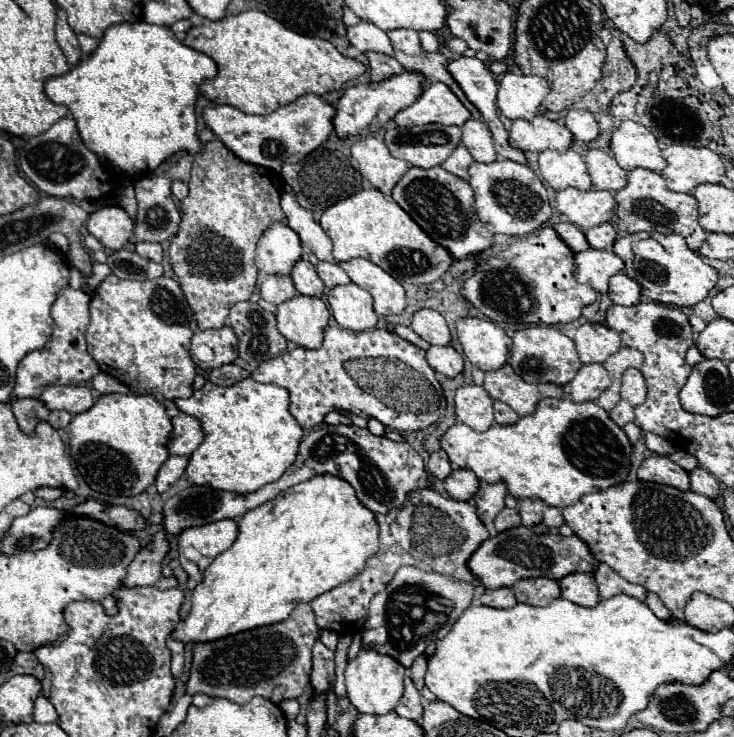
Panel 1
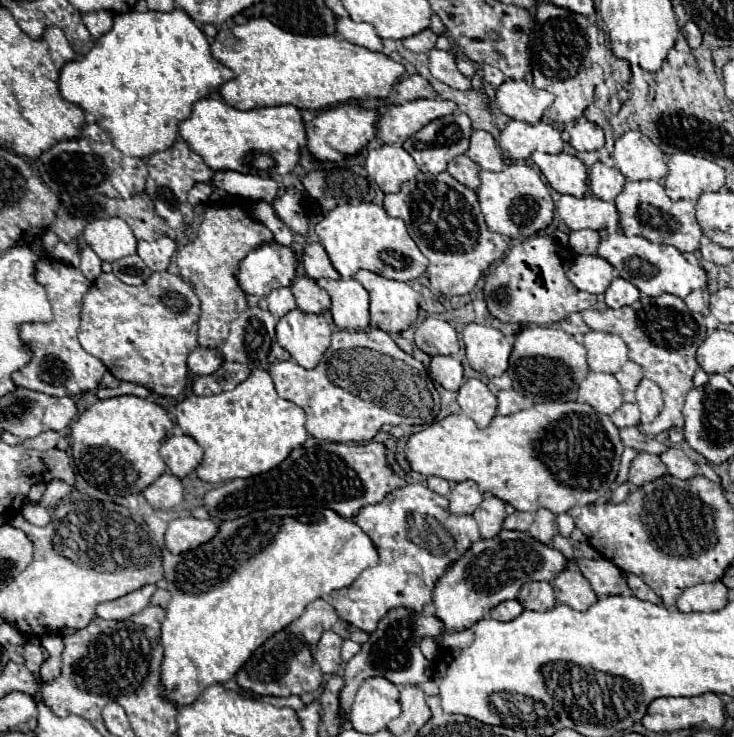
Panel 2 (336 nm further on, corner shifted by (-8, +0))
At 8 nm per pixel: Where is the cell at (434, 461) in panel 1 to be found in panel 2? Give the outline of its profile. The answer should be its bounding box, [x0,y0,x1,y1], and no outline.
[426,476,450,496]

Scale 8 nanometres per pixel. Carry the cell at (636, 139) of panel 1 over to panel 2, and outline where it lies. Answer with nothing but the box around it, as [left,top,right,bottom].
[612,130,668,180]

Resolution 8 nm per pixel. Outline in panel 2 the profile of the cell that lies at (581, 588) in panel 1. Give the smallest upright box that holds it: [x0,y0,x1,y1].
[552,570,596,612]

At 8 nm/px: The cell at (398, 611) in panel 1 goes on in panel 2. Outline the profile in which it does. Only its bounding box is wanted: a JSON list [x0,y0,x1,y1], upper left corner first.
[340,608,442,718]

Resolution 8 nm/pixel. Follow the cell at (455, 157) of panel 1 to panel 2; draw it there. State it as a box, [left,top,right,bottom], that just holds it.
[448,154,480,190]

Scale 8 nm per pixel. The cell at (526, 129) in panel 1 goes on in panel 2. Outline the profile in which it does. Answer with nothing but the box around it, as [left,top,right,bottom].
[500,120,562,160]

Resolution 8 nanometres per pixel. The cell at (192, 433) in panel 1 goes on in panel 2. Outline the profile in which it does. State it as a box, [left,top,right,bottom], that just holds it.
[160,434,202,478]

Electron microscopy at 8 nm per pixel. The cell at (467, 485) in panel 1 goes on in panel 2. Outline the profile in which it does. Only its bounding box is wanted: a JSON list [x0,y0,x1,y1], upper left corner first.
[446,480,482,516]

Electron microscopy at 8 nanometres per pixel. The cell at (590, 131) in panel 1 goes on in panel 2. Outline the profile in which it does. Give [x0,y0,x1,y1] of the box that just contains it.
[568,120,604,152]

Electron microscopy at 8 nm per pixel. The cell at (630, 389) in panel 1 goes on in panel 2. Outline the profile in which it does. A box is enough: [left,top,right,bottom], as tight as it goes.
[636,378,664,424]

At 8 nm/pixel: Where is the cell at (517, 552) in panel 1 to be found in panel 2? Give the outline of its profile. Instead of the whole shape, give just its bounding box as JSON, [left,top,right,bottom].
[432,530,568,632]

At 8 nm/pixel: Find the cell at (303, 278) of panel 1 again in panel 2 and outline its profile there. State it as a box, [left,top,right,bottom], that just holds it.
[290,276,330,314]

